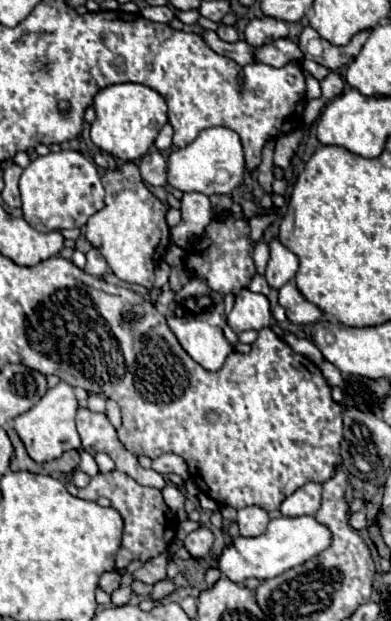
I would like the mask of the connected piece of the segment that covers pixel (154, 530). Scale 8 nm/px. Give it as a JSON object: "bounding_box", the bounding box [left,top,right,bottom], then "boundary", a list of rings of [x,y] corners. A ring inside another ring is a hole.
{"bounding_box":[78,470,178,592],"boundary":[[[112,470],[108,474],[96,474],[94,478],[90,478],[90,484],[78,492],[78,496],[82,500],[98,500],[98,496],[106,496],[112,504],[114,510],[120,512],[120,516],[124,518],[124,536],[122,536],[122,546],[116,554],[116,570],[114,572],[106,572],[100,578],[100,588],[104,592],[112,592],[114,588],[118,588],[120,582],[120,570],[126,568],[134,558],[138,560],[150,560],[156,554],[162,554],[168,550],[168,546],[172,544],[174,536],[176,536],[176,526],[178,520],[176,516],[170,512],[170,508],[164,504],[164,498],[160,494],[160,490],[156,488],[148,488],[148,486],[140,486],[136,480],[132,480],[128,474]]]}

